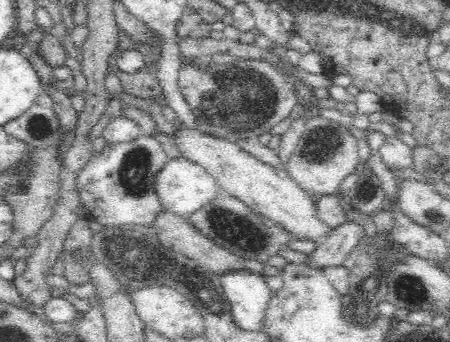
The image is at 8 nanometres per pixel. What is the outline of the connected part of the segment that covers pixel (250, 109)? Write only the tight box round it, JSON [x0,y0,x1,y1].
[177,58,298,142]

